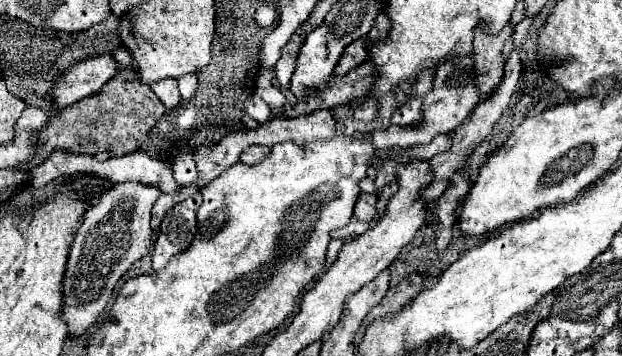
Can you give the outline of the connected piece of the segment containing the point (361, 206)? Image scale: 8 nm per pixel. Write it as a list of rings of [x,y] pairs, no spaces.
[[[361,193],[357,203],[355,203],[355,219],[359,221],[371,221],[375,215],[375,205],[377,205],[377,197],[373,193]]]

